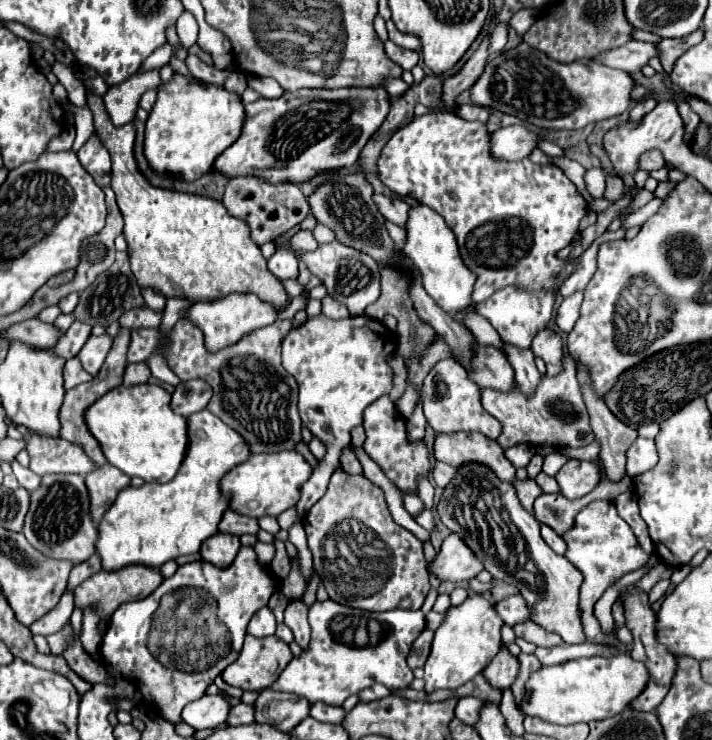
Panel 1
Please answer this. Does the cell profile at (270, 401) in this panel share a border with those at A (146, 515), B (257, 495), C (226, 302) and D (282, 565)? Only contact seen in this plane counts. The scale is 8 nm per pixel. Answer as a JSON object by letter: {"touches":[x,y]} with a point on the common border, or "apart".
{"A":{"touches":[231,427]},"B":{"touches":[273,451]},"C":{"touches":[231,343]},"D":"apart"}

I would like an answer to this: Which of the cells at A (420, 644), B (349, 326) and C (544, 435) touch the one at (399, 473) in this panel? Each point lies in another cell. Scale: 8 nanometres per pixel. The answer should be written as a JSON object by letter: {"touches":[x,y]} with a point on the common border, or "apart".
{"A":"apart","B":{"touches":[369,405]},"C":"apart"}

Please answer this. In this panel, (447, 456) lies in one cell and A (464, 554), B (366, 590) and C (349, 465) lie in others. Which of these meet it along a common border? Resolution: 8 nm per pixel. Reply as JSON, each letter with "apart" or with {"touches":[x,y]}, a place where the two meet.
{"A":"apart","B":"apart","C":"apart"}

